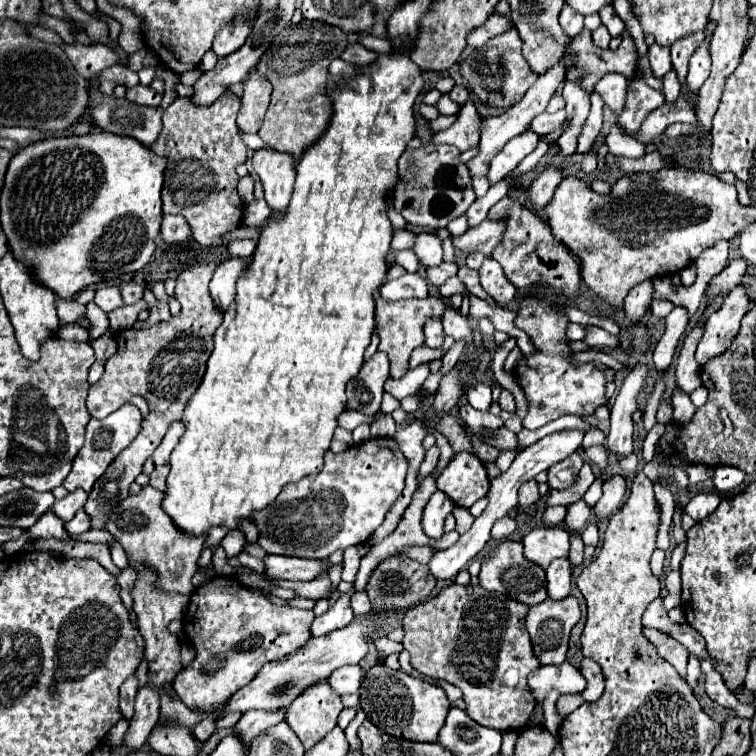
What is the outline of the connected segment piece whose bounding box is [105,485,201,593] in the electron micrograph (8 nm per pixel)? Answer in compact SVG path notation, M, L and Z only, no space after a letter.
M151 485L143 487L139 495L129 495L109 513L105 531L123 545L131 559L145 559L145 563L153 563L153 567L157 567L163 591L191 593L191 577L197 571L197 559L201 555L201 539L185 539L177 527L173 527L173 521L165 515L165 511L161 511L161 495L165 493L153 489Z

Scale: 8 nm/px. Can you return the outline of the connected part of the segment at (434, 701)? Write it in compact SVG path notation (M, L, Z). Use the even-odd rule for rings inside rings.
M395 671L385 679L363 679L361 683L361 707L381 731L393 737L403 737L409 741L427 741L435 743L441 727L445 725L445 717L451 709L449 699L441 687L429 681L415 679L403 671Z

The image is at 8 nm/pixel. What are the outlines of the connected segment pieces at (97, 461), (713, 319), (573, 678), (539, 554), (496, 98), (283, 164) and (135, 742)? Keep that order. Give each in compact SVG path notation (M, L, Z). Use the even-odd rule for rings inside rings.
M127 403L123 407L119 407L115 413L111 413L109 417L97 421L91 419L87 423L87 435L85 435L85 445L81 447L81 451L77 453L77 459L73 459L73 467L71 473L67 475L63 487L67 491L75 491L75 489L83 489L85 493L89 493L93 489L93 483L105 473L105 467L109 467L109 463L137 437L137 431L141 429L141 411L133 405Z
M737 285L729 293L721 309L713 313L705 323L705 335L701 337L697 351L695 351L695 359L699 367L703 367L709 359L725 353L725 349L729 349L747 309L749 309L747 291L743 285Z
M567 661L561 663L561 665L539 667L537 671L533 671L527 677L527 683L529 683L529 689L533 693L533 699L543 705L545 729L551 735L557 735L559 725L563 721L555 711L557 699L565 693L573 693L573 695L583 693L585 687L587 687L587 681L581 675L581 671Z
M563 525L531 529L521 543L525 547L525 557L543 569L547 569L553 559L567 557L569 553L569 533Z
M513 25L505 33L489 39L483 47L475 49L467 59L463 59L461 75L471 95L475 95L481 103L499 109L513 107L537 77L533 75L533 71L529 71L529 63L521 55L521 37L517 35L517 29ZM489 55L493 55L493 59Z
M255 151L253 169L265 187L265 201L273 213L285 215L295 183L295 159L279 151Z
M145 685L137 693L135 715L129 719L129 729L125 733L123 745L129 749L141 749L157 721L159 721L159 695L153 693L149 685Z

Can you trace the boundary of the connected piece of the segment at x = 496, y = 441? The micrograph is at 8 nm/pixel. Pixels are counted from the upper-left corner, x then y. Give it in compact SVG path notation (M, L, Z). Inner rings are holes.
M463 405L459 411L463 423L487 445L493 445L501 451L509 451L515 449L519 451L519 443L517 443L517 435L513 431L509 431L503 425L503 419L497 415L491 415L489 411L477 411L471 405Z

